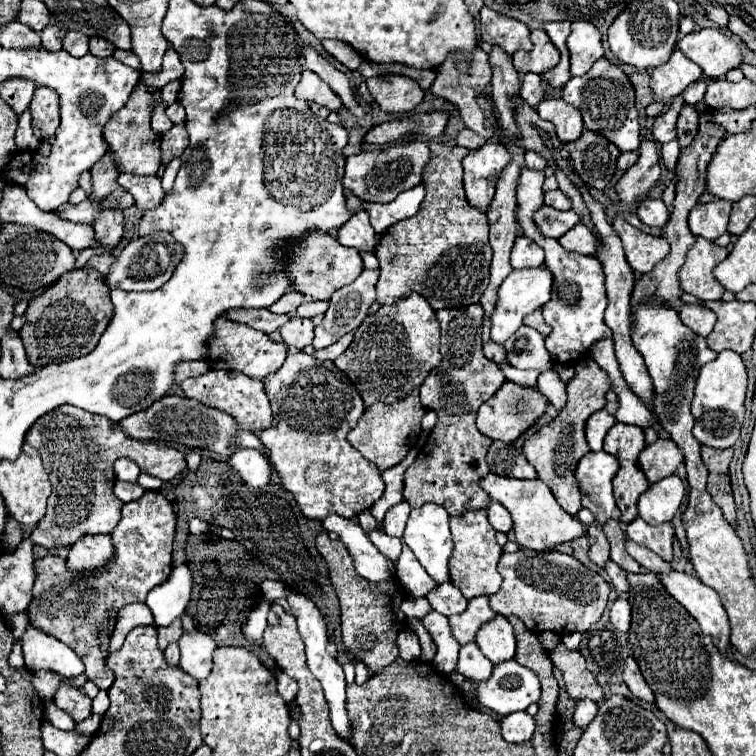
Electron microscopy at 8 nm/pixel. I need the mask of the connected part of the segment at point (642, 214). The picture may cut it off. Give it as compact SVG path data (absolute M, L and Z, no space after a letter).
M653 198L643 200L643 204L637 208L637 216L643 224L657 226L657 228L663 228L669 220L669 212L663 200L653 200Z

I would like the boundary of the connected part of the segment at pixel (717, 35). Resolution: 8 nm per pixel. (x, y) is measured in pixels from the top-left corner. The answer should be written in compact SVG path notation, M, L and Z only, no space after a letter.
M705 28L683 36L677 48L701 66L703 74L709 78L725 78L727 72L743 64L739 46L723 34L719 28Z

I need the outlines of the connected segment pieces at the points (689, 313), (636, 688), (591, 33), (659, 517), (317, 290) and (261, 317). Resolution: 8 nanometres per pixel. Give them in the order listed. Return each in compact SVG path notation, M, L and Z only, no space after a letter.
M685 304L681 308L679 316L685 326L689 326L695 334L699 334L703 338L709 336L709 332L713 330L713 326L717 322L717 316L711 310L703 308L703 306L693 306L693 304Z
M631 656L625 660L623 680L625 680L627 688L633 692L633 696L637 696L639 700L645 700L645 702L649 702L649 704L655 700L651 688L647 686L647 682L645 682L645 678L643 678L643 674L639 672L639 666L637 666L635 658L631 658Z
M573 22L571 34L567 38L567 48L571 54L571 74L583 76L589 68L605 54L601 44L601 32L591 22Z
M667 476L639 496L639 516L647 524L669 522L681 506L685 486L679 476Z
M311 232L311 236L305 236L303 240L291 244L287 272L291 274L293 288L299 288L299 292L303 292L307 300L329 300L333 292L351 284L363 272L363 260L359 252L341 246L331 234Z
M237 308L237 310L229 310L223 314L225 318L233 320L233 322L239 322L239 324L247 324L251 328L257 328L261 332L267 332L271 334L273 330L281 328L291 316L279 316L279 314L273 314L271 310L243 310L243 308Z

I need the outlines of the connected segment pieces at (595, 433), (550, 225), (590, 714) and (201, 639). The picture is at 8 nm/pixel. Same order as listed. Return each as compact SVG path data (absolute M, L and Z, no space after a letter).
M605 408L603 410L597 410L593 412L589 418L587 418L587 424L585 424L585 436L587 436L587 442L589 442L589 448L591 450L603 450L603 438L605 434L611 430L611 426L615 424L615 416L609 414Z
M541 206L535 212L535 224L539 226L539 230L543 230L545 236L561 238L569 228L573 228L575 224L579 224L579 214L575 210L559 212L555 208Z
M579 700L577 706L575 706L575 714L573 714L573 722L579 726L579 728L585 728L597 714L597 702L593 700Z
M185 632L179 640L181 662L179 666L193 678L203 680L211 674L213 668L213 650L217 648L211 636L203 632Z

